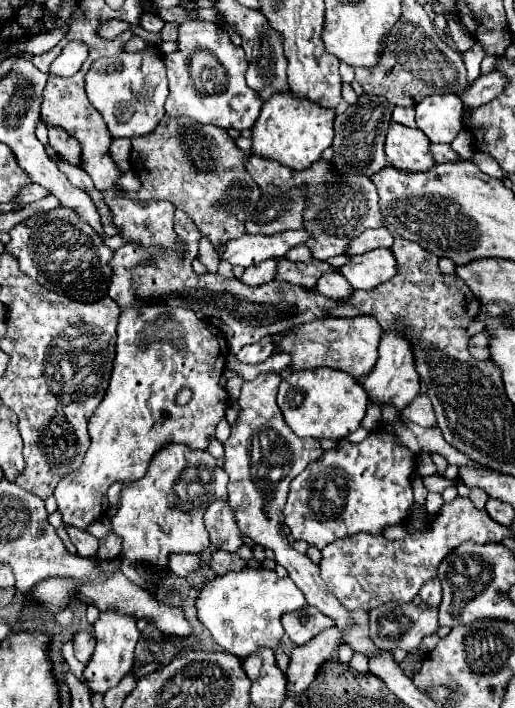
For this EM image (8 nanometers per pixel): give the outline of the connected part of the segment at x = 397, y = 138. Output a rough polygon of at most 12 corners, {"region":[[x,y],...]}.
{"region":[[391,124],[387,164],[425,172],[433,166],[419,128]]}

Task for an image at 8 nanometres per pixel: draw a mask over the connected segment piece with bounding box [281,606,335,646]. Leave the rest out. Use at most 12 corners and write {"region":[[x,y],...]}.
{"region":[[313,606],[283,614],[281,624],[297,646],[335,626]]}

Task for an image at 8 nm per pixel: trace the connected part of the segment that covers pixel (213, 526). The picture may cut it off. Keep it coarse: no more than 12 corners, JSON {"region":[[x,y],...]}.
{"region":[[227,500],[205,512],[211,544],[225,552],[243,546],[243,532]]}

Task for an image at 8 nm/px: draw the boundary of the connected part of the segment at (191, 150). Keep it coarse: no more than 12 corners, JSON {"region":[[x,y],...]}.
{"region":[[163,118],[131,138],[131,200],[169,200],[213,248],[261,198],[227,130]]}

